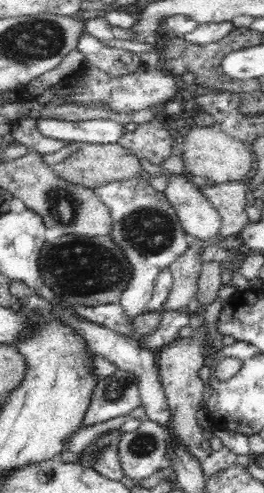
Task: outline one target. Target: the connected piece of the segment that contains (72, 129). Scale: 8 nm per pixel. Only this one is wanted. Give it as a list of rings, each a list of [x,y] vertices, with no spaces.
[[[40,118],[37,128],[47,138],[79,144],[116,144],[124,130],[124,126],[112,120],[66,122],[60,118]]]

